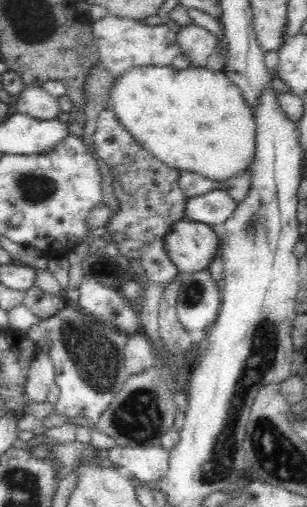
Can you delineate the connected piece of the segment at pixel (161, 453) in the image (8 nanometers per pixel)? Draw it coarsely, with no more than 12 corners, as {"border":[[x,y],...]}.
{"border":[[116,446],[107,452],[115,467],[140,483],[169,470],[161,446]]}

